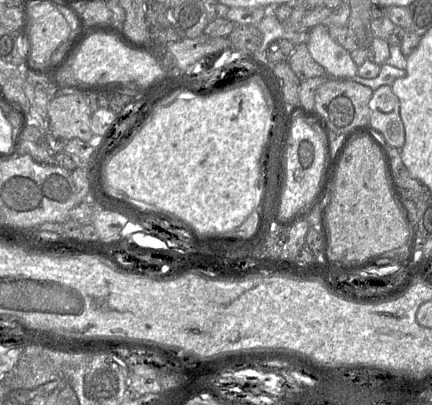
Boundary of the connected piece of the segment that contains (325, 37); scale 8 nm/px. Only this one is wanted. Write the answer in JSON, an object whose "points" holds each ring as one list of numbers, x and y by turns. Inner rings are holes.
{"points":[[316,25,310,29,307,48,313,60,324,68,326,76,351,79,357,75,358,66,350,52,331,38,327,26]]}

